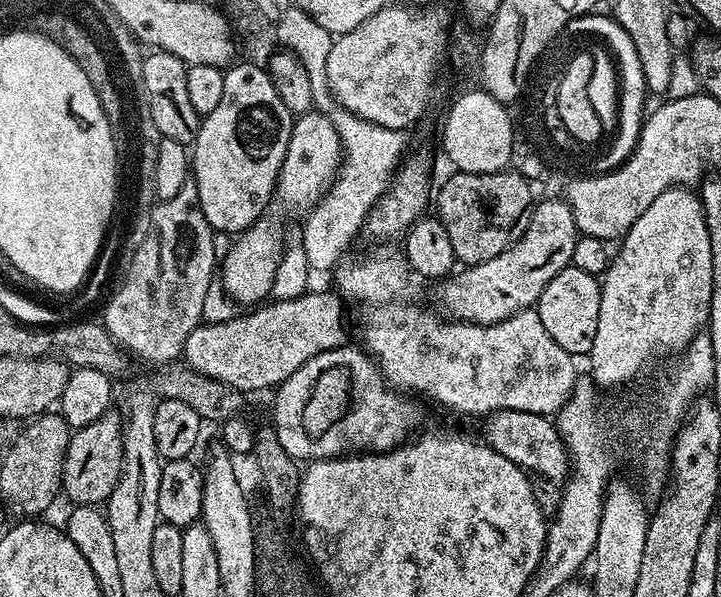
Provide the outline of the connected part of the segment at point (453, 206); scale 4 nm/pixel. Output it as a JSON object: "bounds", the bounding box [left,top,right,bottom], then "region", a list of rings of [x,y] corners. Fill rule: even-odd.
{"bounds":[434,170,534,265],"region":[[[456,170],[451,174],[453,176],[441,188],[439,185],[434,196],[434,208],[437,208],[435,211],[442,226],[446,226],[446,234],[450,234],[450,246],[454,246],[454,254],[461,265],[486,262],[522,238],[534,207],[533,185],[527,177],[516,170],[496,173]]]}

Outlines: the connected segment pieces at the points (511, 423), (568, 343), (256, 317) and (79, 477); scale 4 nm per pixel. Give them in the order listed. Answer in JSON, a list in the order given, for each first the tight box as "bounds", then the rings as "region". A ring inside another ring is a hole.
[{"bounds":[483,408,569,482],"region":[[[502,408],[491,413],[483,424],[484,443],[498,450],[502,458],[510,458],[510,462],[520,465],[525,472],[557,482],[563,481],[569,475],[568,447],[564,445],[564,439],[560,437],[560,432],[549,417],[540,416],[535,410],[526,408]]]},{"bounds":[534,266,600,358],"region":[[[571,266],[562,270],[562,274],[557,274],[551,280],[550,286],[542,290],[542,298],[534,306],[538,318],[542,318],[542,326],[546,326],[546,331],[562,350],[566,350],[573,358],[587,357],[594,346],[594,333],[598,330],[598,306],[600,305],[600,280],[597,277],[584,273],[582,270]]]},{"bounds":[182,290,346,394],"region":[[[308,290],[303,296],[289,300],[273,299],[271,302],[261,303],[247,311],[250,313],[246,316],[236,314],[230,320],[201,323],[200,327],[192,331],[190,338],[186,338],[182,353],[183,363],[193,368],[198,374],[224,382],[227,386],[232,386],[245,394],[260,392],[263,388],[275,389],[310,358],[326,350],[339,348],[345,343],[344,307],[346,307],[345,301],[335,291]]]},{"bounds":[62,410,124,505],"region":[[[109,410],[102,414],[102,418],[98,418],[98,422],[90,422],[90,426],[75,429],[66,446],[66,458],[62,466],[63,495],[68,495],[73,505],[103,505],[118,482],[123,457],[124,422],[119,411]]]}]

